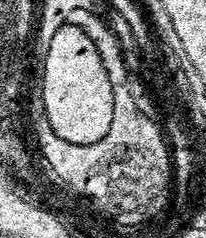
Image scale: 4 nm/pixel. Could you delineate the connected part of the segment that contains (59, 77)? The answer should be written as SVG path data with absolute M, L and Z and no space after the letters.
M66 23L51 37L51 46L43 59L43 65L45 65L45 73L41 76L41 100L45 103L43 113L50 119L49 125L55 135L71 144L99 142L99 138L107 134L113 121L115 89L108 81L107 70L104 69L94 42L79 26Z

